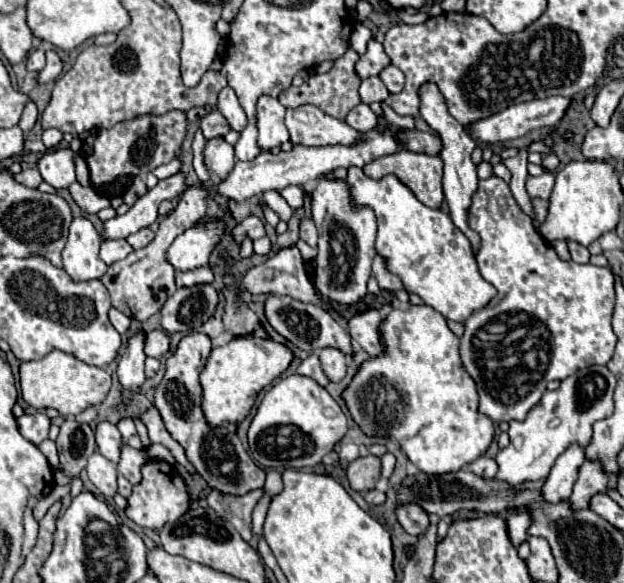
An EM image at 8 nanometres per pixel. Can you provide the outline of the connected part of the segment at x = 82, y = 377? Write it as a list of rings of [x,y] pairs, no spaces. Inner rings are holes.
[[[54,350],[42,360],[22,362],[20,366],[22,398],[34,408],[56,408],[62,416],[76,416],[88,406],[98,406],[110,390],[110,374],[102,368],[80,362],[76,356]]]

